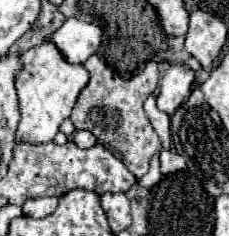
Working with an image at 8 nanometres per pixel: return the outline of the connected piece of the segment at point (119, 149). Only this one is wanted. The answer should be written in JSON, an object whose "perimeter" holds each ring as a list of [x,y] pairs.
{"perimeter":[[[93,55],[85,61],[85,69],[89,71],[91,79],[85,85],[85,91],[81,91],[81,95],[75,103],[73,115],[71,115],[71,121],[73,121],[75,129],[91,131],[97,137],[99,145],[107,147],[117,159],[121,159],[125,163],[125,167],[137,179],[141,179],[149,171],[151,155],[161,151],[161,141],[159,141],[157,133],[153,131],[145,111],[143,111],[145,95],[151,95],[157,89],[157,83],[159,83],[157,61],[149,61],[145,65],[145,69],[131,79],[119,77],[97,55]]]}

